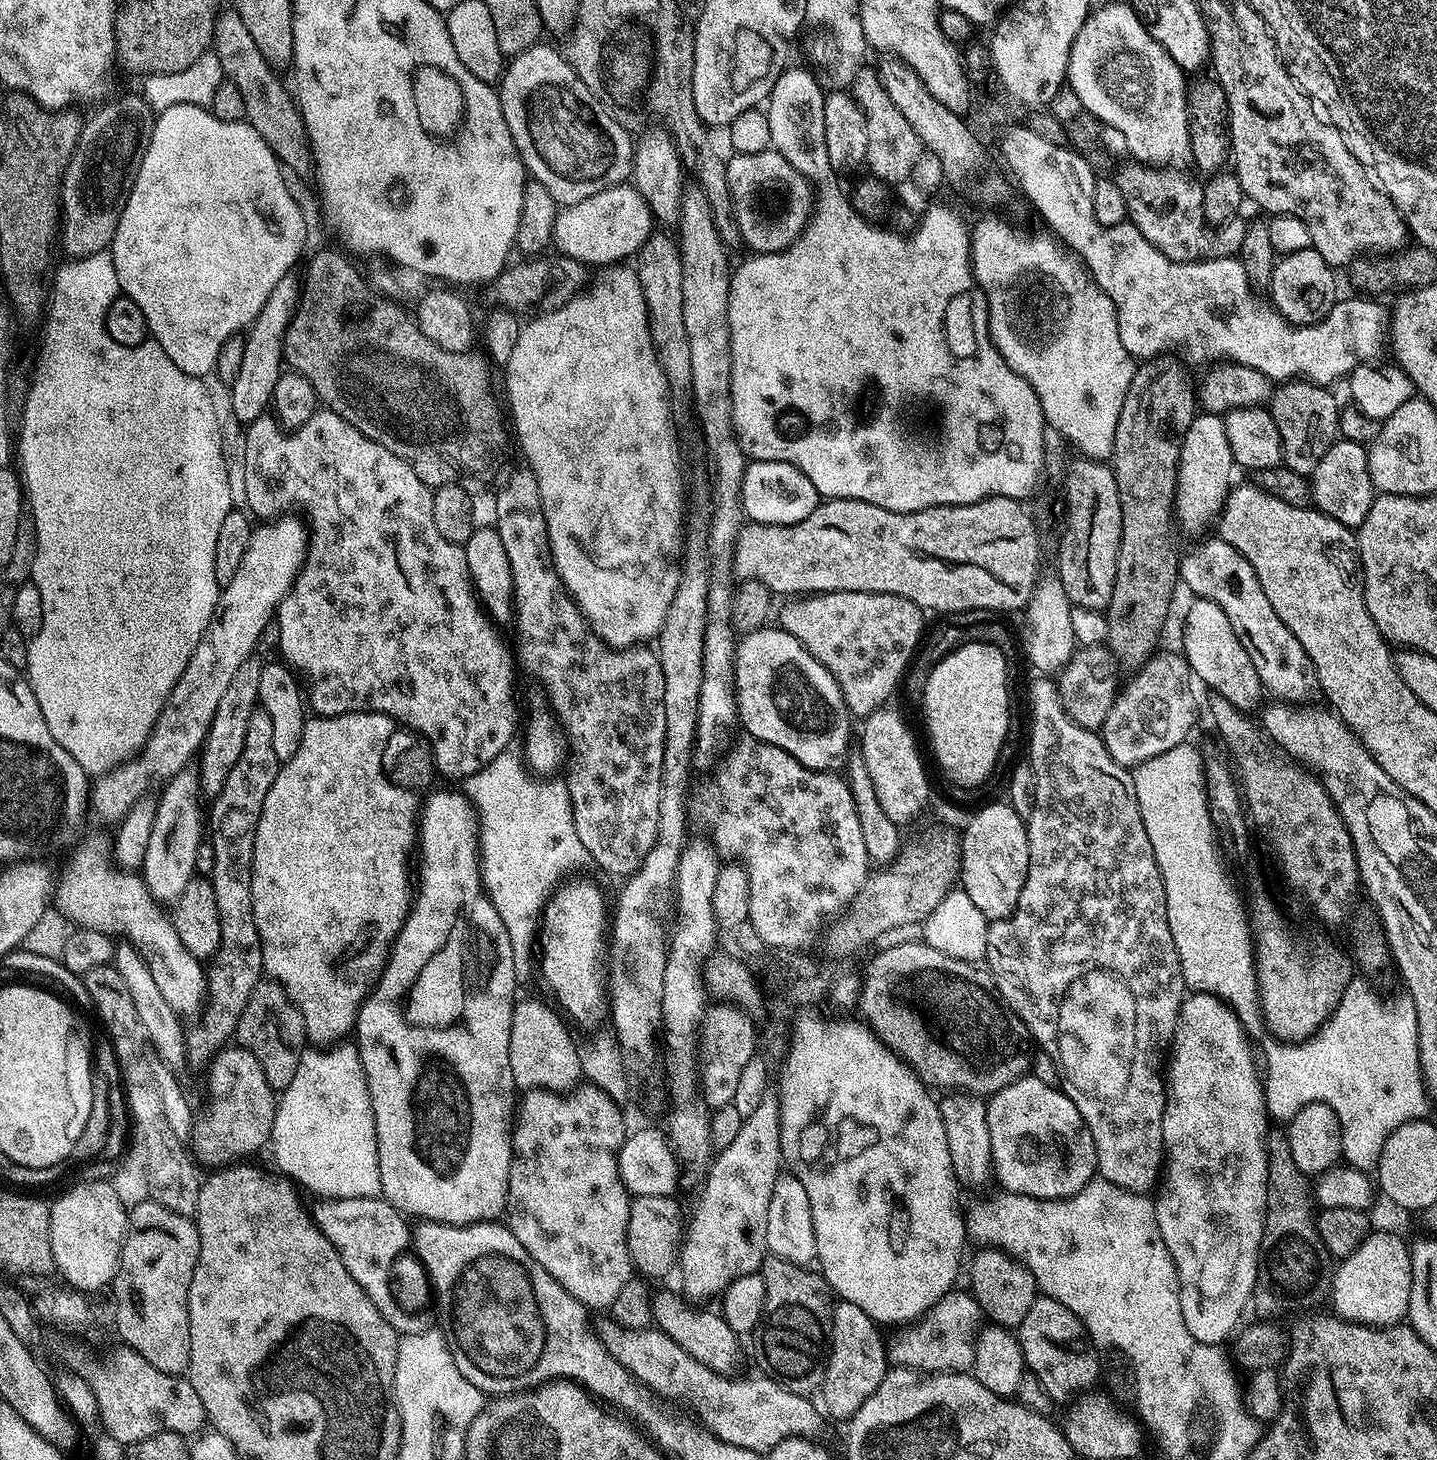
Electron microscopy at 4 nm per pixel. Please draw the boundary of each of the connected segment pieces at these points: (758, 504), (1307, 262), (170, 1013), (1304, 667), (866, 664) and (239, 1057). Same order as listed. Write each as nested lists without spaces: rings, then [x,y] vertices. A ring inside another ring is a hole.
[[[753,460],[744,469],[742,478],[742,506],[745,517],[753,524],[793,524],[802,522],[806,514],[815,510],[822,497],[814,490],[814,482],[790,462]]]
[[[1307,248],[1285,252],[1272,267],[1270,303],[1291,324],[1316,324],[1336,304],[1336,276],[1318,250]]]
[[[122,942],[116,944],[116,954],[114,963],[118,974],[122,974],[122,979],[126,981],[126,987],[130,990],[130,995],[134,1001],[134,1006],[138,1009],[138,1022],[142,1022],[147,1043],[152,1043],[155,1059],[164,1063],[168,1068],[180,1070],[188,1060],[188,1046],[186,1043],[186,1028],[183,1028],[182,1017],[177,1014],[166,1002],[166,997],[158,991],[158,985],[154,982],[154,977],[150,974],[150,966],[140,956],[140,951],[133,947],[131,943]]]
[[[1213,538],[1204,540],[1185,551],[1180,557],[1179,579],[1193,593],[1193,597],[1214,602],[1214,606],[1222,606],[1222,614],[1226,614],[1234,634],[1238,634],[1238,642],[1246,654],[1250,654],[1250,662],[1254,662],[1254,670],[1258,670],[1260,687],[1269,697],[1289,702],[1304,702],[1318,685],[1314,666],[1302,650],[1302,642],[1290,634],[1290,630],[1274,614],[1274,606],[1266,599],[1262,590],[1262,582],[1258,582],[1258,574],[1254,574],[1254,566],[1246,562],[1234,546],[1226,541]]]
[[[822,592],[819,594],[805,594],[799,598],[789,599],[784,605],[779,605],[778,616],[780,612],[779,627],[783,631],[789,632],[794,638],[798,638],[798,642],[810,655],[816,659],[822,666],[826,666],[826,670],[836,679],[838,686],[842,690],[842,694],[846,698],[846,706],[853,717],[867,718],[871,712],[877,712],[879,708],[885,707],[889,703],[888,700],[892,696],[895,688],[901,687],[902,681],[907,673],[908,665],[912,663],[921,643],[920,635],[924,632],[924,616],[925,613],[914,602],[910,602],[901,596],[894,594],[874,594],[873,592]]]
[[[225,1046],[213,1055],[210,1067],[208,1086],[212,1105],[208,1117],[195,1125],[194,1145],[201,1165],[224,1166],[243,1157],[240,1156],[243,1152],[256,1152],[271,1141],[278,1096],[250,1050]]]

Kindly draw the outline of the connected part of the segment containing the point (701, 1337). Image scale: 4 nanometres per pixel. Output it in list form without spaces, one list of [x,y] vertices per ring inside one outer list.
[[[660,1292],[657,1295],[655,1293],[651,1299],[651,1323],[670,1338],[674,1338],[674,1342],[678,1342],[678,1346],[682,1346],[682,1350],[686,1350],[690,1358],[721,1374],[733,1371],[731,1368],[736,1364],[738,1337],[734,1330],[730,1330],[730,1326],[719,1311],[699,1312],[698,1309],[691,1308],[676,1292]]]

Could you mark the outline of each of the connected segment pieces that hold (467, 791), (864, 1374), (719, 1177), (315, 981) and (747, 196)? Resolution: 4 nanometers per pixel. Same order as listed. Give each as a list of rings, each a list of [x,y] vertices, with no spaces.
[[[509,746],[502,754],[498,754],[498,758],[494,758],[486,766],[482,766],[482,770],[478,770],[478,774],[469,776],[462,784],[464,795],[475,804],[476,813],[480,818],[480,872],[484,878],[484,891],[488,893],[490,902],[494,902],[494,910],[498,910],[498,914],[506,926],[506,934],[510,934],[510,946],[514,946],[514,962],[517,973],[520,974],[524,974],[524,971],[530,968],[530,961],[522,958],[522,952],[534,952],[534,941],[530,938],[530,934],[538,934],[538,925],[542,919],[542,913],[539,912],[538,906],[545,905],[548,897],[552,895],[566,872],[570,872],[584,863],[587,865],[590,860],[586,846],[582,846],[582,842],[578,839],[578,830],[574,830],[574,814],[572,813],[567,783],[563,779],[552,779],[556,778],[535,778],[526,767],[523,755],[517,749],[515,752],[515,747]]]
[[[840,1300],[832,1306],[832,1349],[828,1352],[828,1369],[824,1375],[822,1393],[824,1392],[823,1411],[836,1420],[847,1422],[852,1415],[878,1390],[878,1382],[890,1370],[890,1352],[884,1348],[884,1340],[880,1337],[881,1325],[854,1306],[854,1302]]]
[[[770,1086],[762,1094],[754,1114],[744,1117],[742,1130],[738,1130],[734,1142],[726,1146],[711,1161],[704,1180],[704,1193],[696,1206],[692,1222],[687,1223],[686,1237],[678,1252],[678,1268],[684,1271],[684,1280],[696,1292],[704,1296],[719,1297],[727,1290],[732,1280],[751,1272],[759,1272],[768,1252],[766,1246],[766,1218],[770,1214],[770,1194],[774,1194],[774,1182],[782,1175],[780,1154],[780,1094]]]
[[[351,712],[341,716],[313,715],[305,719],[302,746],[298,746],[298,754],[294,754],[294,758],[281,763],[278,778],[274,778],[274,786],[270,786],[266,802],[262,802],[262,818],[258,818],[258,830],[254,834],[252,901],[254,920],[262,942],[264,970],[271,979],[284,985],[288,997],[298,1005],[306,1022],[308,1040],[316,1046],[343,1041],[347,1037],[344,1035],[347,1032],[349,1035],[355,1029],[360,1007],[383,974],[384,965],[388,963],[388,953],[392,951],[392,943],[400,933],[414,899],[413,885],[408,885],[408,855],[411,852],[413,855],[414,845],[418,840],[418,800],[416,804],[417,793],[413,789],[392,784],[384,777],[382,750],[386,750],[386,742],[392,731],[394,722],[381,712]]]
[[[775,150],[759,152],[758,154],[729,155],[726,160],[724,177],[728,180],[728,196],[732,200],[732,216],[740,231],[740,240],[752,247],[756,254],[765,252],[781,252],[791,246],[807,227],[814,213],[814,188],[811,188],[809,177],[804,176],[782,154]]]

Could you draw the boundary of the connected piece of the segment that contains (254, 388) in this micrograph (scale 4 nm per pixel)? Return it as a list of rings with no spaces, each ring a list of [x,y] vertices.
[[[289,274],[270,290],[270,298],[266,298],[266,306],[258,314],[258,318],[247,329],[244,336],[244,353],[242,366],[238,369],[238,378],[230,386],[232,392],[228,400],[232,403],[232,412],[241,420],[241,425],[247,426],[269,411],[274,386],[278,386],[278,378],[284,364],[284,332],[292,321],[298,307],[298,280]]]

